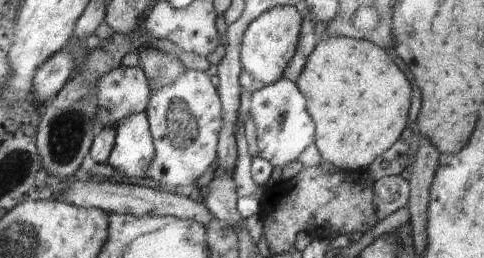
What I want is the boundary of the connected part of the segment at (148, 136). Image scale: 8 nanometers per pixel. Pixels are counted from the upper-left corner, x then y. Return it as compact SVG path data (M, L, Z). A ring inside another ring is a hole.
M139 113L129 116L118 128L118 139L110 163L125 176L145 176L153 162L156 146L150 116Z

